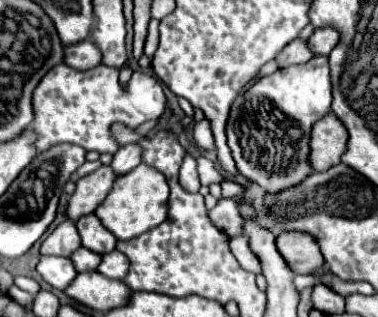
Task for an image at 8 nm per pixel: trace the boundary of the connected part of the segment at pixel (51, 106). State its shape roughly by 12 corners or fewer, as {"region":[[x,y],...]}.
{"region":[[58,63],[34,89],[38,151],[114,155],[112,125],[166,107],[156,77]]}

